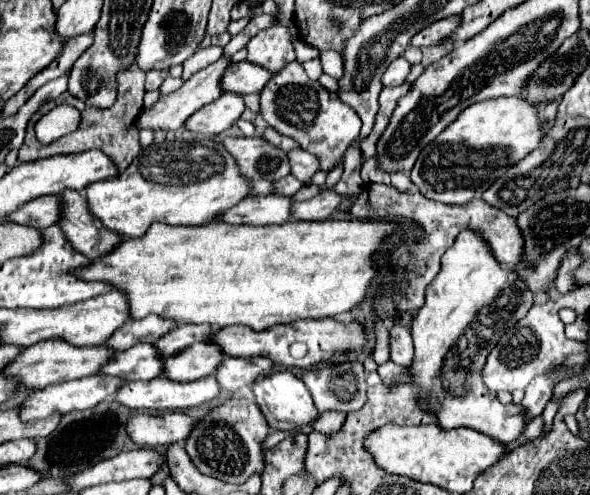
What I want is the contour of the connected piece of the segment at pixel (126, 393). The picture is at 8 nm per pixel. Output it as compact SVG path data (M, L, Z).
M207 376L203 380L193 380L189 384L177 384L175 380L169 378L157 378L157 380L149 380L149 384L145 382L127 382L119 388L117 392L117 402L129 406L129 408L149 408L149 410L185 410L185 408L193 408L205 402L215 400L221 394L221 388L217 384L215 376Z

